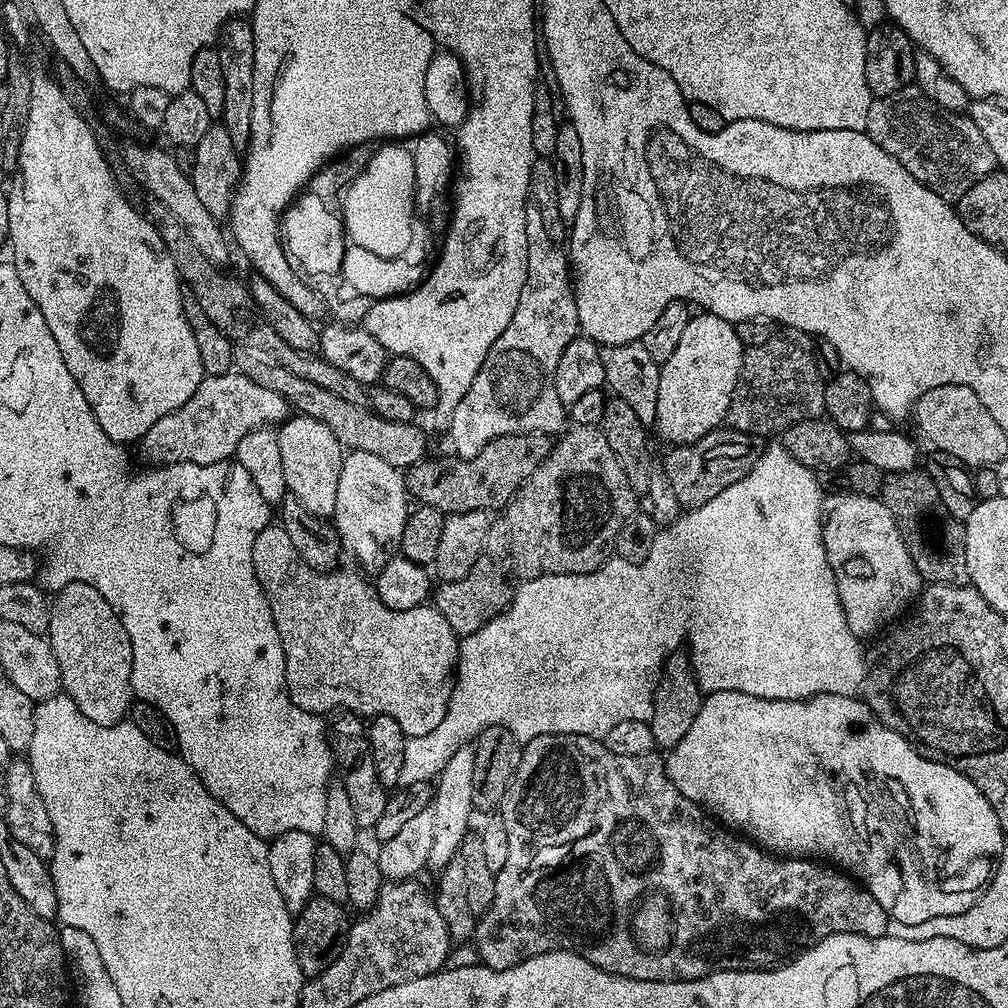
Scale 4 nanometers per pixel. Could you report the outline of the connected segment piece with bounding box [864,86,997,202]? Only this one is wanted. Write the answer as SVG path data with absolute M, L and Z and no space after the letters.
M915 86L903 88L889 96L875 97L866 114L864 131L874 138L874 142L878 142L878 146L882 146L882 150L886 150L886 154L898 158L898 162L902 162L902 166L906 166L906 170L922 182L922 186L934 190L934 194L949 202L960 200L962 194L974 186L974 182L997 171L994 150L990 150L986 138L982 138L982 130L974 126L972 117L963 112L947 112L945 108L939 108Z

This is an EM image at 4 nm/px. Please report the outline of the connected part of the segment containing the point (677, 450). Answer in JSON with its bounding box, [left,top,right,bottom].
[662,426,762,509]

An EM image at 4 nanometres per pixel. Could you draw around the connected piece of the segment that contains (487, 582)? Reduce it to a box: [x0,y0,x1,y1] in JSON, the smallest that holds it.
[434,519,510,638]

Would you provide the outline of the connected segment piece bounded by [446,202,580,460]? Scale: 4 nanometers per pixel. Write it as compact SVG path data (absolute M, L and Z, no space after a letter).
M529 202L524 209L528 261L518 310L514 310L510 326L498 334L498 342L490 346L478 374L474 374L474 382L470 382L470 390L454 406L446 431L452 436L453 453L462 460L474 458L482 446L499 436L523 432L556 434L566 424L566 405L558 398L554 378L562 350L580 332L574 277L565 249L550 238L538 206Z

